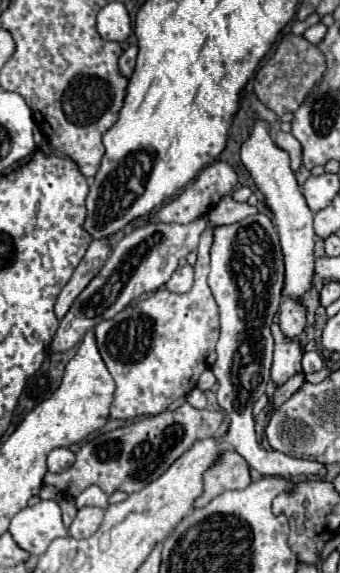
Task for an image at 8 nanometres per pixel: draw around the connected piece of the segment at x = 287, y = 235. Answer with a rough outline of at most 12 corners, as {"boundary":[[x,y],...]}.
{"boundary":[[267,122],[241,162],[273,210],[285,256],[283,294],[313,280],[313,212]]}

